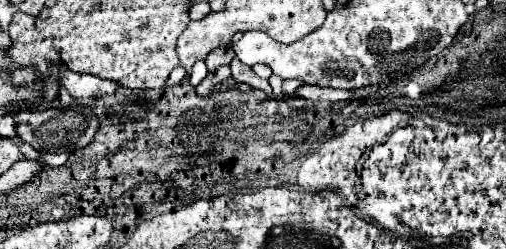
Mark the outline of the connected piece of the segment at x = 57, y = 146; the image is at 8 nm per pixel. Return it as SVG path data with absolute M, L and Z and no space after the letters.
M77 103L67 107L49 107L43 111L27 109L17 119L17 135L43 153L73 153L77 149L83 149L93 141L99 127L101 121L93 113L93 109L79 107Z

